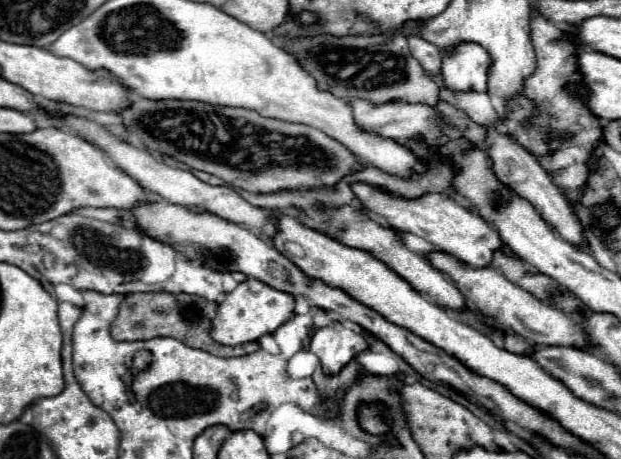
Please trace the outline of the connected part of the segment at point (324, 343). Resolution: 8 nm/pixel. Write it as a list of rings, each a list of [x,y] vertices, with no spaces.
[[[340,322],[318,328],[310,342],[310,352],[320,358],[322,370],[328,376],[338,374],[356,354],[364,350],[368,350],[364,336],[344,328]]]

